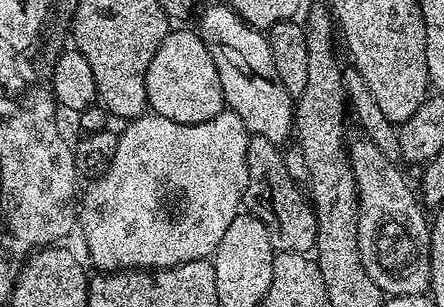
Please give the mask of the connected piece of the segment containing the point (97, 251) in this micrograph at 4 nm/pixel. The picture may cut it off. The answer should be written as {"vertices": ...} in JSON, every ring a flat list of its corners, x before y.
{"vertices":[[222,108,219,115,207,119,203,123,175,123,175,119,163,119,163,115,152,111,146,112,143,117,132,118,129,125,117,137,117,146,113,152,111,163,105,168,105,172,92,182,93,185,85,193,81,201,81,237,85,240,85,249,89,252,88,260,98,266,101,271,124,271,126,269,140,269,152,271,155,269,170,269,183,263,192,261,204,261,212,258,213,252,219,247,219,239,227,232,231,219,242,212,247,187,247,143,251,134,239,119,237,113,232,113,229,108]]}

